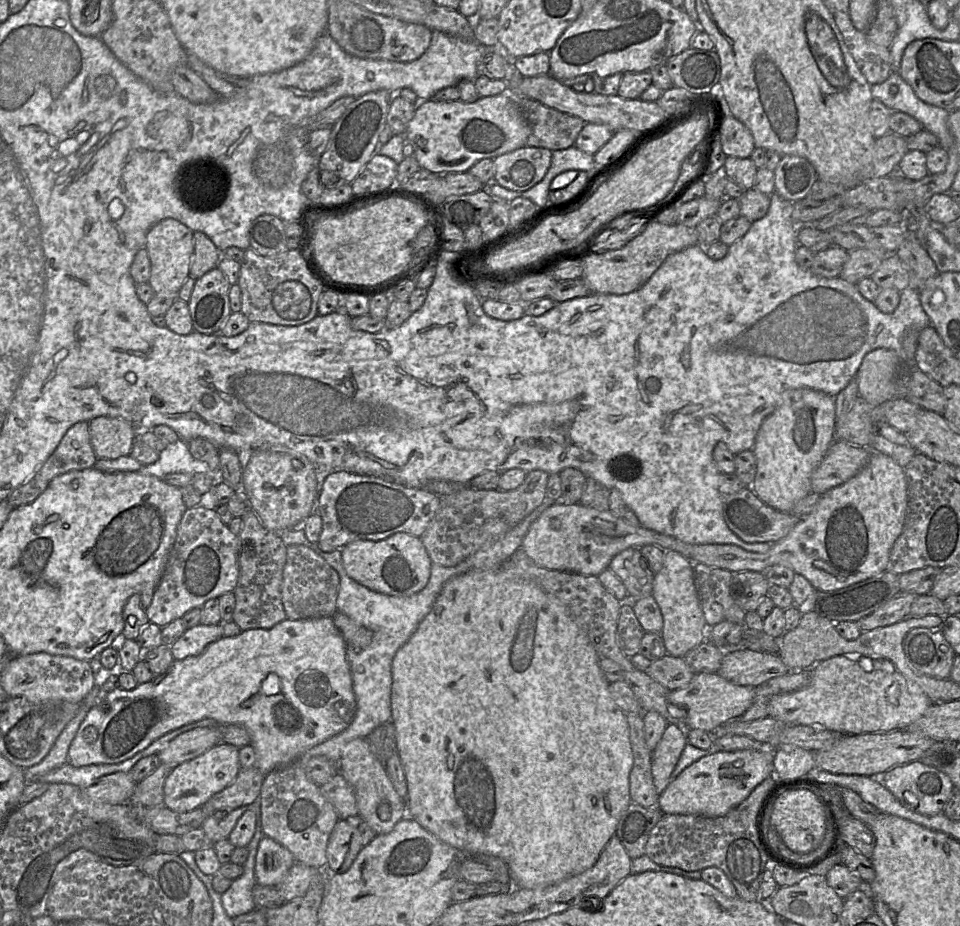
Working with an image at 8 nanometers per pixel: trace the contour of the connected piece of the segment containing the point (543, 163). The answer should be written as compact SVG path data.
M524 146L493 159L493 182L513 191L526 191L539 183L551 164L552 151Z

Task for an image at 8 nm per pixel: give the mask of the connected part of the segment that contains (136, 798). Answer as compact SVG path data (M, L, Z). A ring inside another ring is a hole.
M160 764L156 770L137 783L130 803L145 807L162 806L164 801L164 783L173 768Z

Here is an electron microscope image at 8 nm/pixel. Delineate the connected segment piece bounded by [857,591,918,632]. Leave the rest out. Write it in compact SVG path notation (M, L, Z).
M900 591L872 614L860 619L861 632L895 624L910 616L910 608L918 595Z

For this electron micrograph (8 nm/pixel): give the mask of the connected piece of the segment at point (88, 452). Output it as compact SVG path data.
M79 421L71 426L61 441L46 459L43 465L24 484L16 488L7 498L12 507L19 507L33 502L58 475L72 470L83 470L95 465L97 456L90 442L89 421Z

